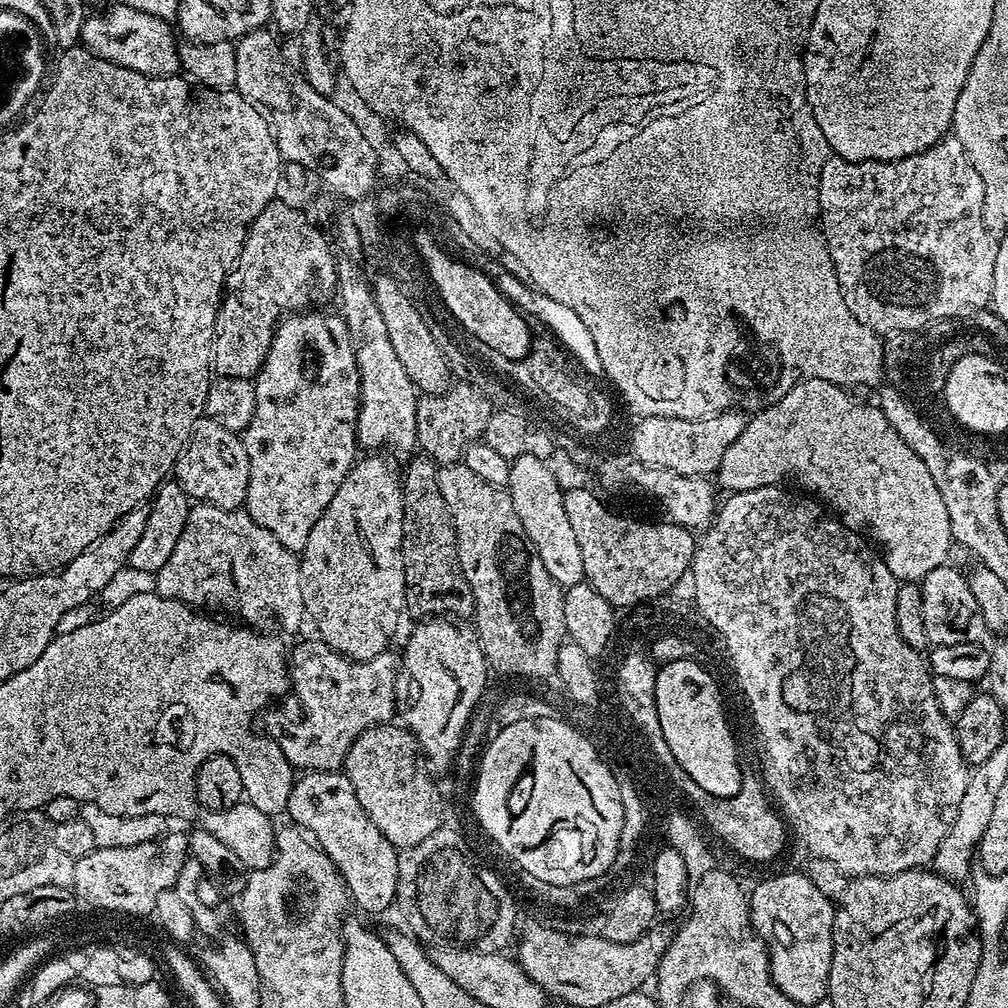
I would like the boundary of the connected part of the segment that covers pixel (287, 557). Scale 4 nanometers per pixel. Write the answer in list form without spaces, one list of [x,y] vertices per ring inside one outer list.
[[[193,503],[188,510],[186,530],[178,538],[166,566],[156,573],[156,590],[162,598],[177,600],[187,604],[193,610],[207,610],[212,614],[229,612],[232,616],[241,616],[248,626],[264,626],[271,620],[277,620],[288,632],[296,632],[300,623],[305,623],[306,613],[302,602],[302,582],[300,581],[300,557],[297,553],[286,550],[266,526],[258,526],[247,511],[235,508],[222,510],[222,506]]]

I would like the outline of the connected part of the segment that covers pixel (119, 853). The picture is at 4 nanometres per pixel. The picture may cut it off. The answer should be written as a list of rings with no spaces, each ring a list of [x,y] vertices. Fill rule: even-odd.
[[[169,831],[159,840],[142,842],[142,846],[95,848],[79,865],[72,888],[96,904],[108,908],[131,909],[149,915],[158,902],[158,894],[175,885],[185,860],[189,859],[188,837],[182,831]]]

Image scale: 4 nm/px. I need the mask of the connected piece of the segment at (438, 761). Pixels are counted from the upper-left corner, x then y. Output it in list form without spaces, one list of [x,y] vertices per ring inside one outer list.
[[[428,618],[417,624],[420,625],[409,634],[408,641],[404,644],[404,653],[399,653],[398,656],[396,710],[403,727],[408,729],[412,739],[416,741],[427,767],[433,773],[444,772],[448,763],[451,765],[457,759],[468,722],[488,688],[486,686],[490,669],[480,648],[480,641],[471,627],[448,618]]]

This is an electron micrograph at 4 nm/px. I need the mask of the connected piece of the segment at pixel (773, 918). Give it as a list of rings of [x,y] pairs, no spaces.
[[[781,871],[779,880],[761,879],[760,885],[751,889],[752,928],[768,948],[769,970],[778,990],[797,1006],[804,1006],[827,997],[836,910],[833,901],[816,889],[803,871],[788,871]]]

